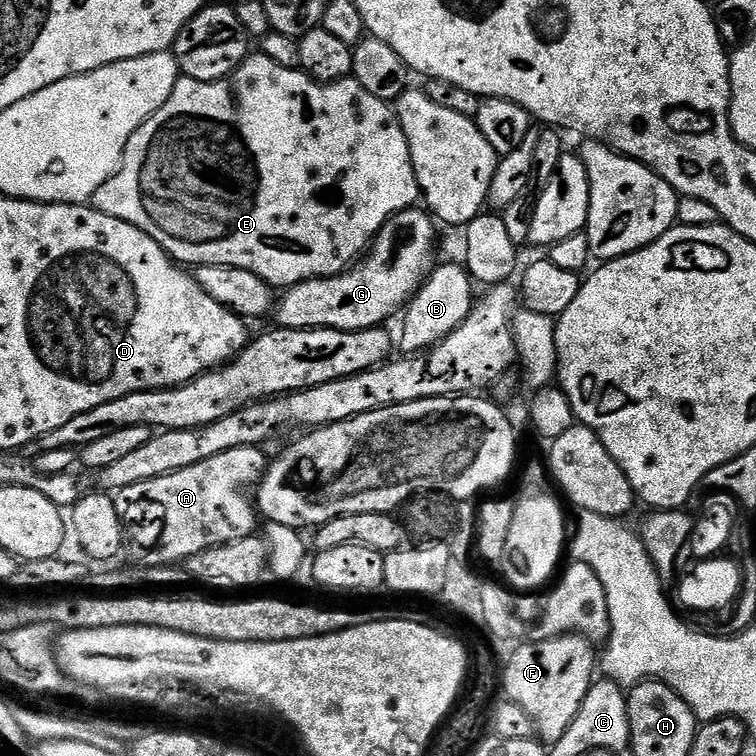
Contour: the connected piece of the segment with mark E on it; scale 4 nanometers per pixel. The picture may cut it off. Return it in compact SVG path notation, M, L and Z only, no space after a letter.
M252 54L236 67L231 76L226 76L223 80L202 82L181 75L170 98L166 98L166 102L146 123L134 130L124 151L120 169L92 195L90 204L102 214L110 214L122 222L130 222L138 226L138 230L150 234L150 238L154 238L154 242L158 242L158 246L162 246L181 265L234 266L250 270L250 274L258 274L258 278L272 285L273 289L287 290L293 284L301 284L303 280L337 276L352 267L367 253L378 230L382 230L387 220L402 210L417 207L420 199L420 187L410 158L410 146L406 146L406 134L402 134L396 109L389 101L374 98L374 94L370 94L370 90L366 90L366 86L362 86L354 78L322 84L303 70L278 66L278 62L270 62L270 58L262 54Z

